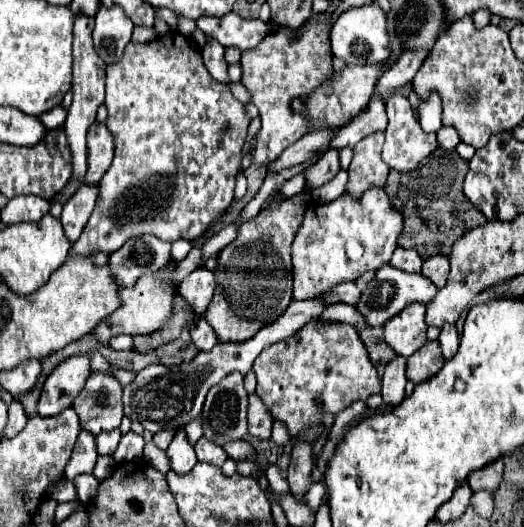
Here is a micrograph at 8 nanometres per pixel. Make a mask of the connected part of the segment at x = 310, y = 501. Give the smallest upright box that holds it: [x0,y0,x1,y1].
[304,482,326,510]

